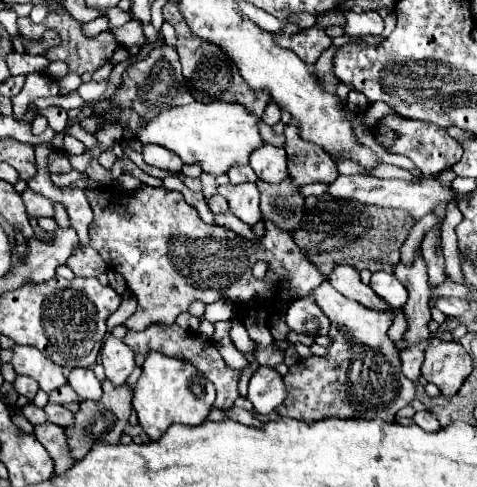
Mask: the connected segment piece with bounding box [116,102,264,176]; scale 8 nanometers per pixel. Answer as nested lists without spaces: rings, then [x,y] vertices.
[[[190,102],[186,106],[172,106],[162,110],[150,122],[144,122],[132,108],[118,108],[116,120],[134,132],[142,144],[158,144],[176,152],[184,164],[200,164],[208,174],[226,174],[234,164],[246,164],[248,154],[260,148],[264,142],[258,134],[258,120],[252,118],[242,106],[236,104],[200,104]]]

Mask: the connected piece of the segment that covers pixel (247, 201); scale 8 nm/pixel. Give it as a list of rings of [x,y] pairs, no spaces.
[[[226,184],[218,186],[218,192],[228,200],[232,214],[236,214],[248,226],[254,226],[262,220],[262,212],[258,206],[260,194],[254,184]]]

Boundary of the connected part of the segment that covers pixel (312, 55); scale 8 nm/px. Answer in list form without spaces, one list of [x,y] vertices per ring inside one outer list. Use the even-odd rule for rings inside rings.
[[[312,26],[300,34],[296,34],[296,38],[284,38],[280,34],[274,34],[274,38],[280,42],[280,46],[294,50],[296,54],[300,54],[302,58],[308,60],[308,64],[314,64],[318,60],[318,56],[332,46],[332,40],[324,34],[322,28]]]

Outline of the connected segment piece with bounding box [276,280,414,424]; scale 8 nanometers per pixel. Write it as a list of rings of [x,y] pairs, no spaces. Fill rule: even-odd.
[[[324,280],[316,290],[310,292],[316,300],[316,304],[320,306],[320,310],[330,318],[330,338],[332,344],[328,348],[328,356],[320,358],[320,356],[312,356],[308,360],[300,360],[298,364],[294,364],[290,368],[290,374],[284,376],[284,384],[288,390],[288,398],[286,398],[286,406],[280,406],[276,412],[280,416],[288,416],[306,424],[324,420],[324,418],[364,418],[364,420],[374,420],[380,418],[384,422],[394,422],[394,416],[400,408],[408,406],[414,400],[414,382],[408,380],[402,370],[400,370],[400,358],[398,358],[398,350],[394,346],[394,342],[388,338],[388,328],[392,324],[392,318],[388,312],[372,312],[366,306],[362,306],[356,300],[350,300],[346,296],[342,296],[332,284],[330,280]],[[356,350],[370,350],[370,356],[364,354],[364,358],[360,358],[360,354],[356,354]],[[366,360],[366,378],[352,378],[352,372],[358,370],[360,366],[364,366]]]

